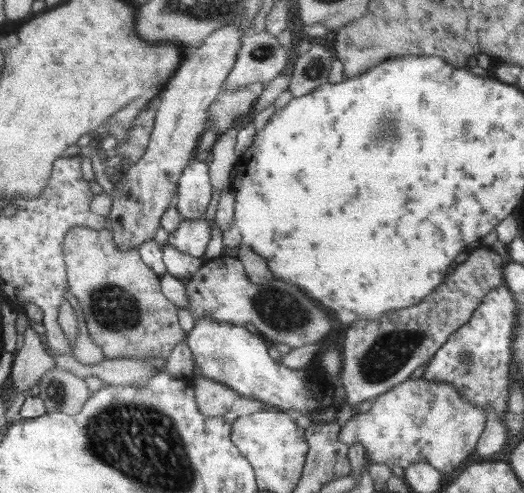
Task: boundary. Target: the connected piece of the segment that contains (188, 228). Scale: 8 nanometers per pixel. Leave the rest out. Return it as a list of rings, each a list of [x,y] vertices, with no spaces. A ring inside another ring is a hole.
[[[206,217],[198,220],[183,219],[180,227],[169,234],[170,246],[194,258],[201,258],[212,241],[212,225],[206,221]]]

